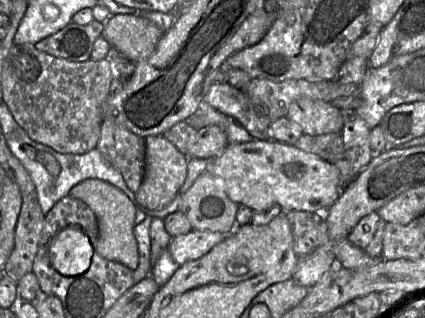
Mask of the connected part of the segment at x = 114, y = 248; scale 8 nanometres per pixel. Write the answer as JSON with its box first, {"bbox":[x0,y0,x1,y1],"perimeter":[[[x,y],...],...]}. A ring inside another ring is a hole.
{"bbox":[69,178,139,271],"perimeter":[[[96,178],[78,183],[72,187],[69,196],[86,203],[97,217],[99,237],[95,251],[103,258],[118,262],[134,271],[139,265],[138,244],[134,235],[137,205],[119,188]]]}

